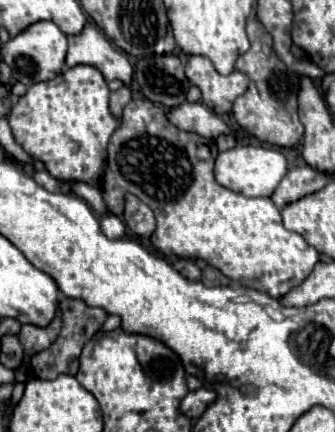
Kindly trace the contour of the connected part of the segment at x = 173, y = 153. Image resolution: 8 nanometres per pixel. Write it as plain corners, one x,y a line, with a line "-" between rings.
132,100
124,108
120,126
114,130
108,144
108,162
102,176
102,196
112,214
120,216
124,196
130,192
138,196
144,204
154,210
156,230
150,236
152,246
156,246
164,256
178,258
202,258
210,266
218,268
230,280
266,292
272,298
282,298
290,288
300,284
314,264
318,262
318,252
306,244
306,240
282,226
280,210
270,198
246,198
236,194
214,180
214,160
210,146
204,144
202,136
196,132
184,132
168,122
164,108
152,104
150,100

